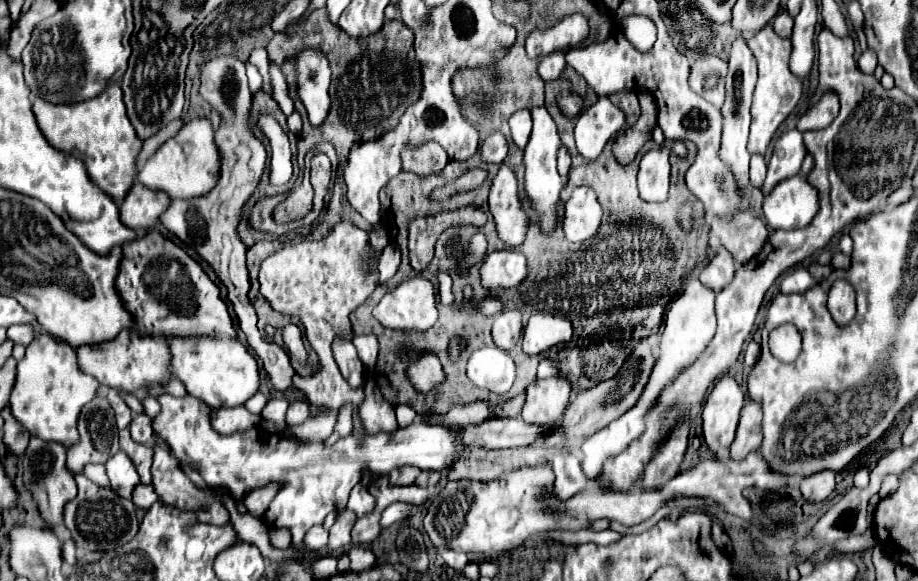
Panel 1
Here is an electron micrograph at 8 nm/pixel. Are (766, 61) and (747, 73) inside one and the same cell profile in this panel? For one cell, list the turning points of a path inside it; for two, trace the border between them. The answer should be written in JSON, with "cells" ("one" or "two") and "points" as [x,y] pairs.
{"cells":"two","points":[[746,40],[748,47],[756,57],[758,68],[758,80],[754,89],[750,111],[752,120],[747,144],[749,153]]}

